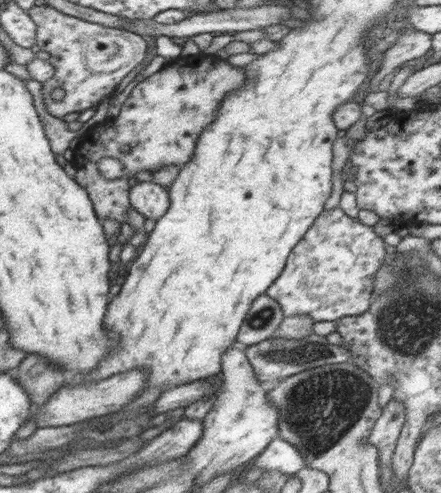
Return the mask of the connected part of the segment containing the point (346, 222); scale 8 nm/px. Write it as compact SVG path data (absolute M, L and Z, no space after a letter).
M339 206L324 209L265 293L282 307L283 316L309 316L316 323L358 316L371 306L375 274L386 255L386 244L373 227L347 216Z

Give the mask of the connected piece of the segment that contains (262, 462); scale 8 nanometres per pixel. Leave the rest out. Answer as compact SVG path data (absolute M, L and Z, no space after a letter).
M278 436L257 456L253 466L268 472L278 470L282 474L295 475L305 465L305 460L298 449Z

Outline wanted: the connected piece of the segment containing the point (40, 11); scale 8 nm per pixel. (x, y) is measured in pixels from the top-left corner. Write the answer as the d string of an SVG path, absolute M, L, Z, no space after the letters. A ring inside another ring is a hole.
M46 4L34 5L27 12L36 24L35 49L47 52L50 55L48 62L54 66L54 76L42 83L41 90L46 110L58 118L82 113L96 102L102 102L128 72L140 65L149 48L138 33L93 24ZM56 89L64 90L62 100L52 99L52 91Z

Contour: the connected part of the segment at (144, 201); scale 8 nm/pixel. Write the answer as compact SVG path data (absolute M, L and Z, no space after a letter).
M140 181L129 190L131 208L150 220L158 220L168 210L168 188L154 181Z

